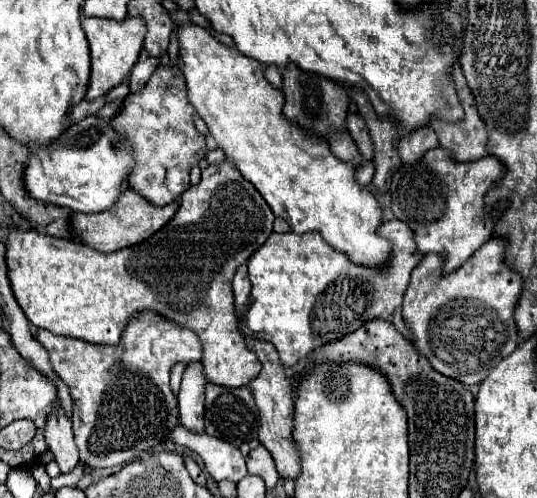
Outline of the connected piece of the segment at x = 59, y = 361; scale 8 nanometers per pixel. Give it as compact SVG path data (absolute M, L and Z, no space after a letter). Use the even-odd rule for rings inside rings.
M139 313L121 335L119 345L91 345L81 339L59 337L49 331L39 331L37 341L49 351L51 365L61 381L67 383L73 399L73 433L79 447L79 461L91 469L121 467L127 461L137 461L141 455L157 445L167 445L169 433L179 425L177 397L169 387L169 373L173 365L191 365L201 361L201 343L195 333L171 323L169 319L155 317L155 313Z

